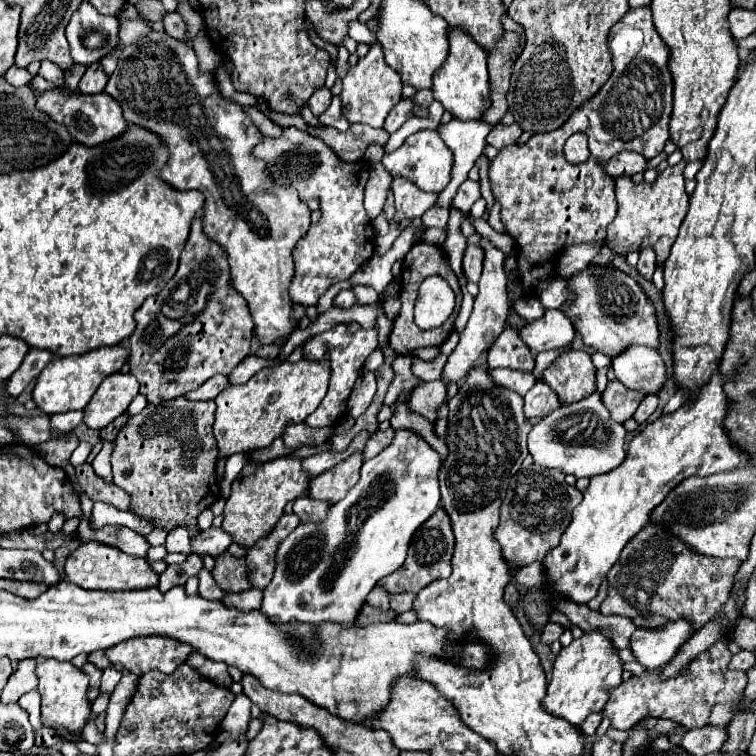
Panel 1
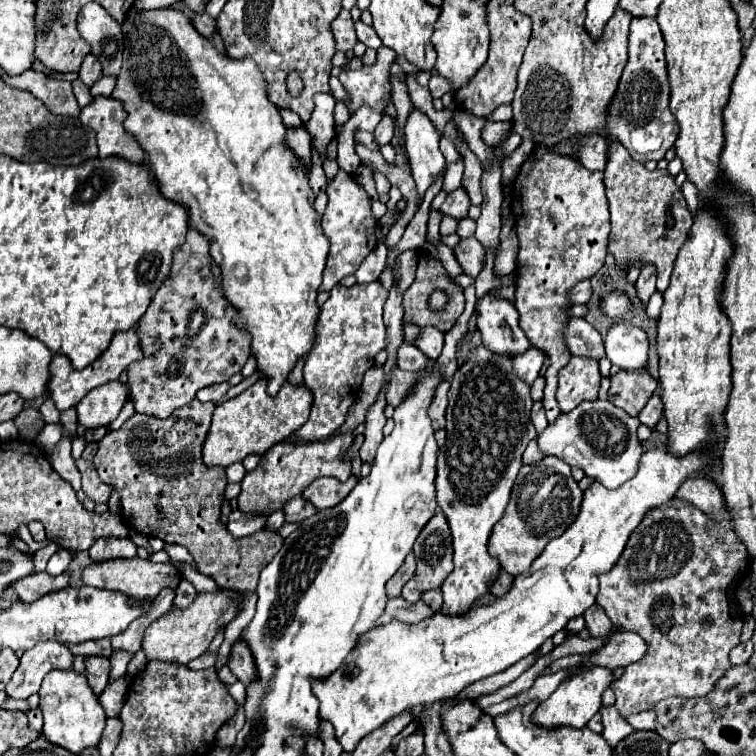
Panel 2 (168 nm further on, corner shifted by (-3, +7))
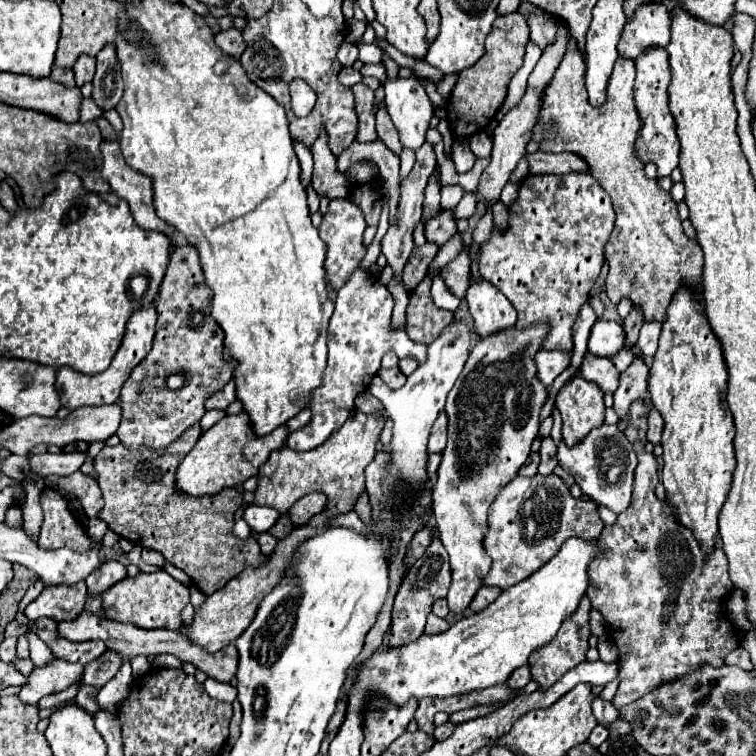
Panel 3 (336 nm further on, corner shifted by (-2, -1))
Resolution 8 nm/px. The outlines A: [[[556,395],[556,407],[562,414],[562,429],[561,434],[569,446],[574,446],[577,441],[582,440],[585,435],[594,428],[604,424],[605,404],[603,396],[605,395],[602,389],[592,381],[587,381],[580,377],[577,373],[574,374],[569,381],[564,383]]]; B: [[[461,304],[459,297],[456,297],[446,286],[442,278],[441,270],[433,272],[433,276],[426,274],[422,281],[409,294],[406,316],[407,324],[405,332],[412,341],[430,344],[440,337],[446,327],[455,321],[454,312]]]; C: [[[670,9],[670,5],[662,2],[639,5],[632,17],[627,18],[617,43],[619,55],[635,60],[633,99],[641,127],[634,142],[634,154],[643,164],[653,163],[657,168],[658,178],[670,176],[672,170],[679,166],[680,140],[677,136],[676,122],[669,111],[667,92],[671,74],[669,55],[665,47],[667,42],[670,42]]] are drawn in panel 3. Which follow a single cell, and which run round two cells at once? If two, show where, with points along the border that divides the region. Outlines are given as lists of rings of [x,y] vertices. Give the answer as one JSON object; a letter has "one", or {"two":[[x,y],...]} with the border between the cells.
{"A":"one","B":{"two":[[432,277],[430,286],[431,299],[439,307],[453,312]]},"C":{"two":[[664,48],[659,45],[648,46],[634,59]]}}

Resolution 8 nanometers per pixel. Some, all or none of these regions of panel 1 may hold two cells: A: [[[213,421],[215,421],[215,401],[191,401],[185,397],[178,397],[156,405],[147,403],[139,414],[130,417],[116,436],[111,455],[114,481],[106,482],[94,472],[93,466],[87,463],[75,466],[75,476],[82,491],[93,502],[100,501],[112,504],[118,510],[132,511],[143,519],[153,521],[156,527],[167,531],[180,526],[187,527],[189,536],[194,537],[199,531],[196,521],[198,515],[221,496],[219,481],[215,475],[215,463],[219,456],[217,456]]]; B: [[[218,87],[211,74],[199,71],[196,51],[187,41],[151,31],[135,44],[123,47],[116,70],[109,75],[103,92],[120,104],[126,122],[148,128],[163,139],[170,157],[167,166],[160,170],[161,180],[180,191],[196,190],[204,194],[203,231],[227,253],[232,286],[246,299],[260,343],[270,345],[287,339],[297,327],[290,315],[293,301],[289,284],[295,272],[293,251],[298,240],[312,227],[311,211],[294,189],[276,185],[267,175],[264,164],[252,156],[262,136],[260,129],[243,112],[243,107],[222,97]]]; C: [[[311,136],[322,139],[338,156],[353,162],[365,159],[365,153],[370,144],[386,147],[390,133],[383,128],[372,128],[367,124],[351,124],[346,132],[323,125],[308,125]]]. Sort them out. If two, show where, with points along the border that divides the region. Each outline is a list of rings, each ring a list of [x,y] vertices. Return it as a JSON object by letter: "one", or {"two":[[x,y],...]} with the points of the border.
{"A":{"two":[[114,480],[130,496],[131,510]]},"B":"one","C":"one"}

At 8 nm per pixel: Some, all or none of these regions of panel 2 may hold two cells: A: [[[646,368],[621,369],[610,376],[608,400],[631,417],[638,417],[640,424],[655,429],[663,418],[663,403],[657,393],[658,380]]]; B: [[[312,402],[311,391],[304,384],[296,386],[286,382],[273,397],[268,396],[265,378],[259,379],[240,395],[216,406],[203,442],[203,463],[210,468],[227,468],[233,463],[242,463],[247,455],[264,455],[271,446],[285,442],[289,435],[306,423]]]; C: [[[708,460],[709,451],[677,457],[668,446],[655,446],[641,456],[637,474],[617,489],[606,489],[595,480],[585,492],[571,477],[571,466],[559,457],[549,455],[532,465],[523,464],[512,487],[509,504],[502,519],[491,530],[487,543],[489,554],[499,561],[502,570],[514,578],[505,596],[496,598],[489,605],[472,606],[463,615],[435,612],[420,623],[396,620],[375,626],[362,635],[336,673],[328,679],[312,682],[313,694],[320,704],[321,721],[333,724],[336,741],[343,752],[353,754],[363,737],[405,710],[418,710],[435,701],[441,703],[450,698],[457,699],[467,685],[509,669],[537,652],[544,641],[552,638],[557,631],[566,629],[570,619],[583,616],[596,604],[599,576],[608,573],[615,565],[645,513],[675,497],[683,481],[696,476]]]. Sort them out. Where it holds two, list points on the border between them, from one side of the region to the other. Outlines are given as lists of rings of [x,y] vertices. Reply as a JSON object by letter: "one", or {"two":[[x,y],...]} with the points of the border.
{"A":{"two":[[656,393],[642,406],[638,416]]},"B":"one","C":{"two":[[584,492],[578,512],[570,525],[542,549],[527,569],[514,578]]}}

